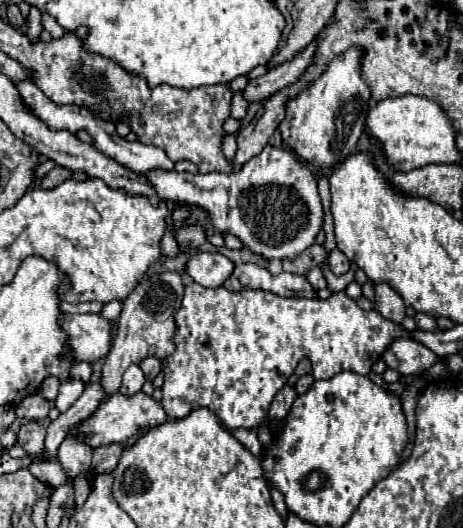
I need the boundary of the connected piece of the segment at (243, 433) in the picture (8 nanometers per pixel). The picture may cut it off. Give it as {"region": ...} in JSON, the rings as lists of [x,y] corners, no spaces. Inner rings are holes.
{"region":[[[236,429],[236,431],[232,431],[232,435],[234,435],[248,451],[252,451],[256,457],[262,457],[262,445],[260,445],[260,441],[258,441],[258,437],[256,437],[254,431],[250,431],[250,429]]]}

